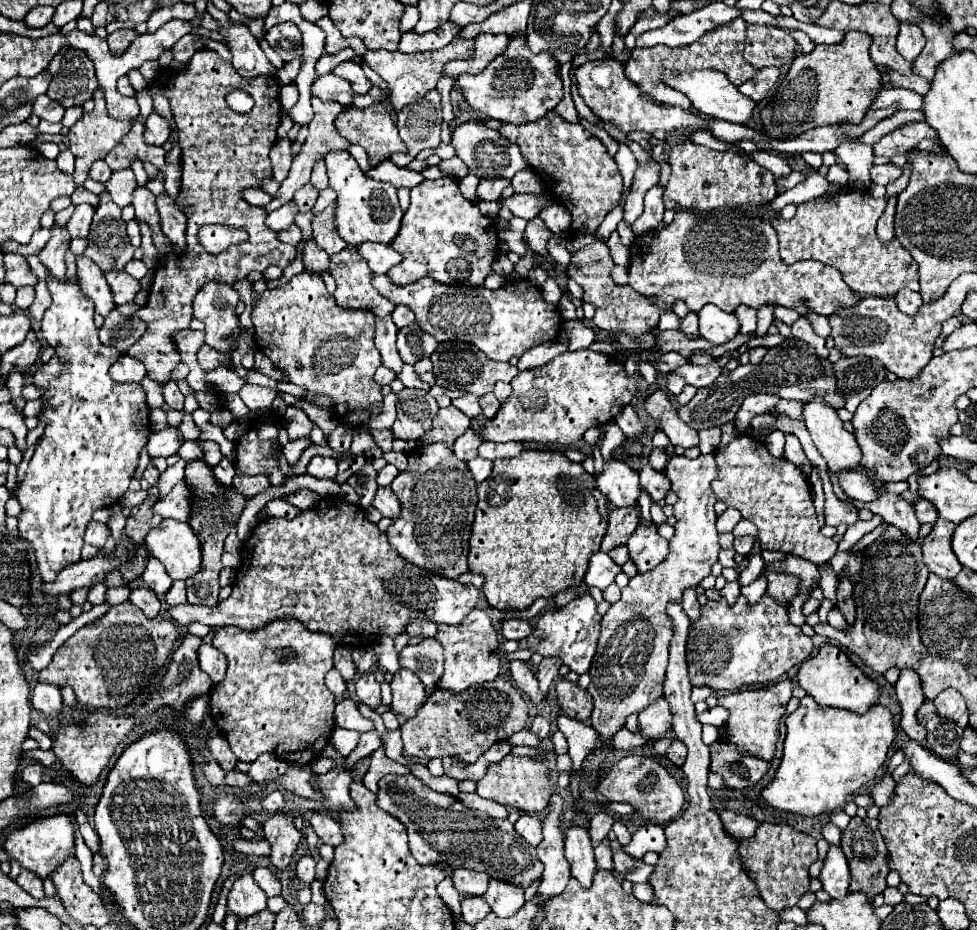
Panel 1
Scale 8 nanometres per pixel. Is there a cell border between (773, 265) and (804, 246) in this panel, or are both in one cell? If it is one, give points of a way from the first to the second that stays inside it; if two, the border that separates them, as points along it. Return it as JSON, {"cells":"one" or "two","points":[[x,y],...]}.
{"cells":"two","points":[[770,220],[778,236],[780,257],[785,264],[791,265],[805,260],[816,260],[821,264],[826,264],[838,270],[842,274],[845,283]]}

